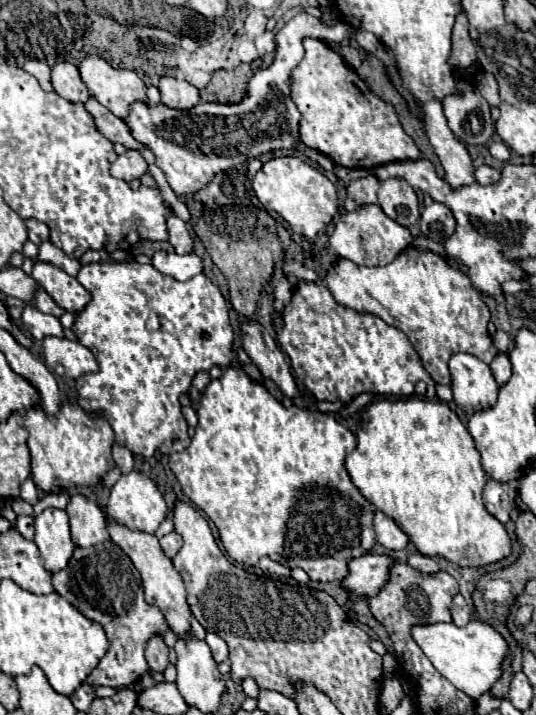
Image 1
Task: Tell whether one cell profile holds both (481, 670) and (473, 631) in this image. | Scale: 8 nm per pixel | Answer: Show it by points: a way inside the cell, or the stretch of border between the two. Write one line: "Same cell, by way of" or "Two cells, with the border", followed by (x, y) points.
Same cell, by way of (475, 658), (480, 638)

